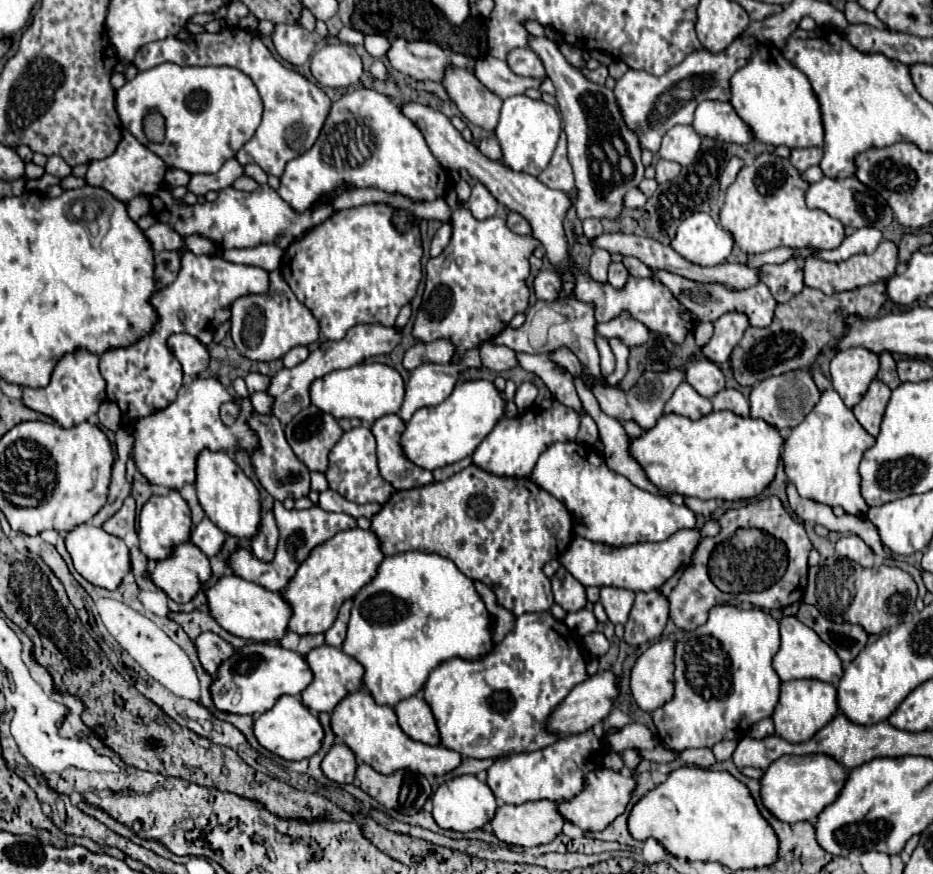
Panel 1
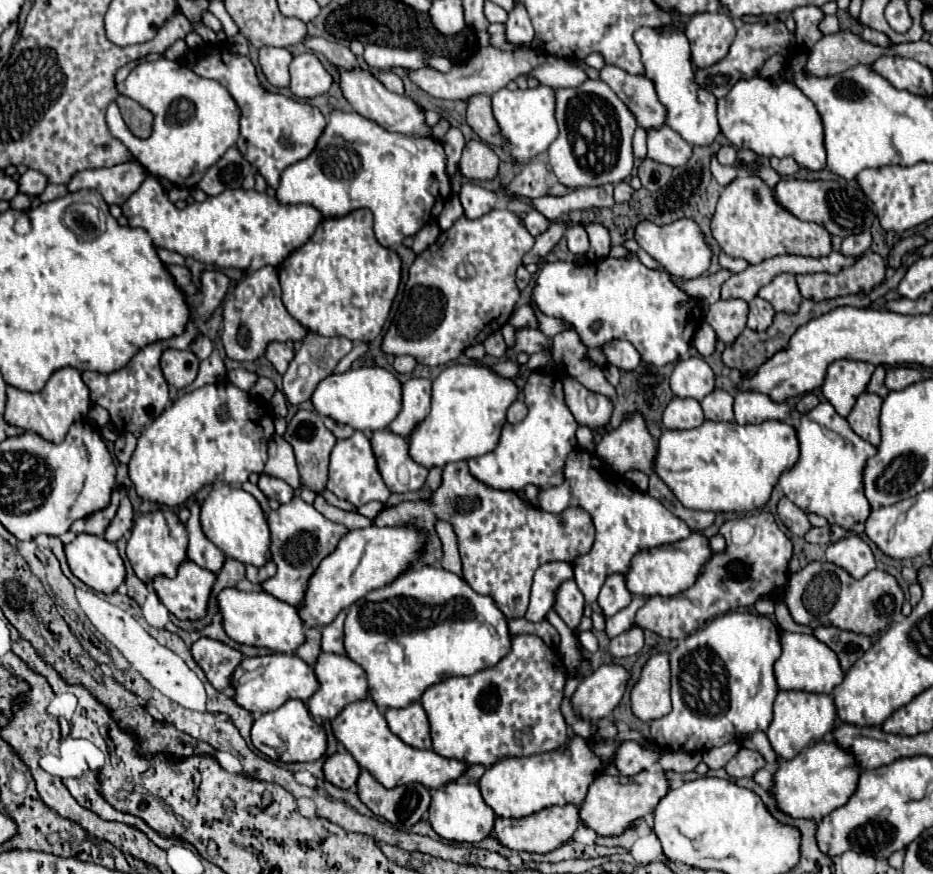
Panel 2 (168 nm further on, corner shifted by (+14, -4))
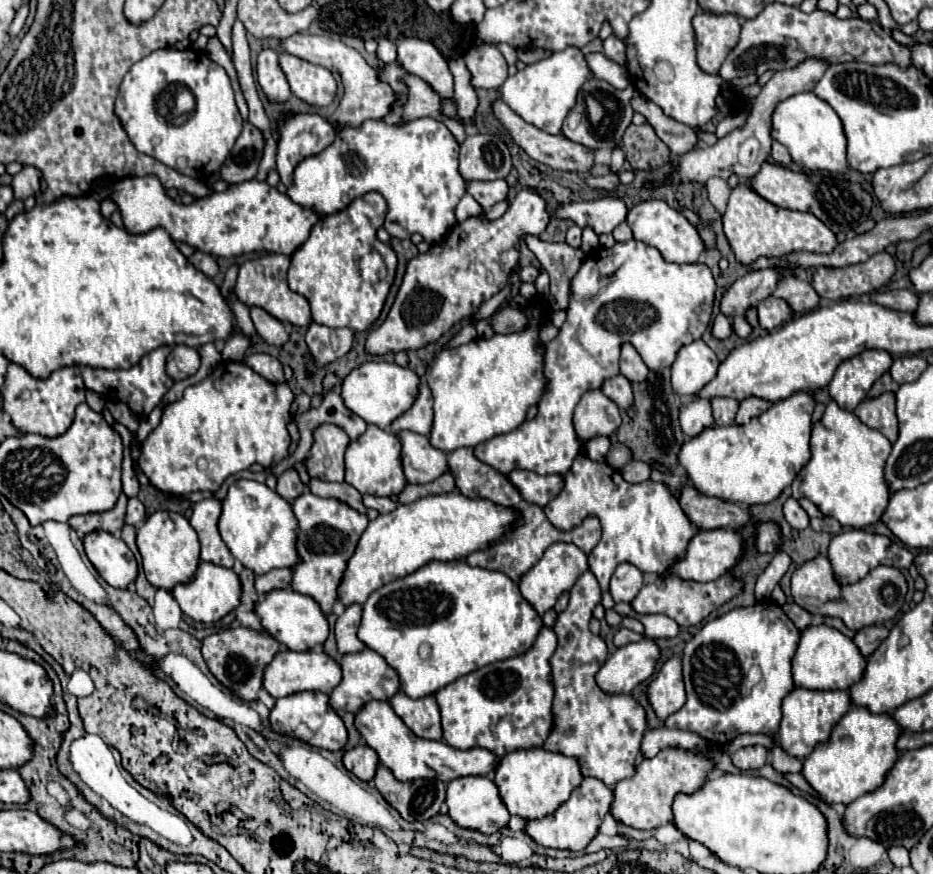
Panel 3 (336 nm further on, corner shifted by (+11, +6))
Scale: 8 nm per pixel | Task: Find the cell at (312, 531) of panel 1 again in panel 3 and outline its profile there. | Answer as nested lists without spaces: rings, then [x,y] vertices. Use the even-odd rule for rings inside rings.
[[[303,492],[297,500],[293,500],[291,508],[299,522],[295,540],[299,562],[293,568],[291,588],[299,594],[311,596],[323,612],[331,612],[331,606],[337,602],[335,588],[341,580],[341,568],[345,568],[345,560],[353,554],[353,548],[365,530],[365,524],[369,524],[369,518],[345,508],[339,500],[325,500],[313,496],[311,492]]]

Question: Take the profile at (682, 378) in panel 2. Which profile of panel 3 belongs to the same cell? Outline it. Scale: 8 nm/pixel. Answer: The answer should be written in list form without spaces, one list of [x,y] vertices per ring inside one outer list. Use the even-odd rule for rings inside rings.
[[[695,340],[677,352],[677,360],[671,366],[673,390],[679,396],[695,396],[715,378],[717,370],[719,360],[713,350],[703,340]]]

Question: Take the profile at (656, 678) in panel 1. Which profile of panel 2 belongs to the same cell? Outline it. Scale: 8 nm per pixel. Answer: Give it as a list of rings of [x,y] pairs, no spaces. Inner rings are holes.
[[[656,654],[642,668],[640,680],[632,690],[632,712],[644,722],[652,722],[670,710],[670,660],[668,654]]]

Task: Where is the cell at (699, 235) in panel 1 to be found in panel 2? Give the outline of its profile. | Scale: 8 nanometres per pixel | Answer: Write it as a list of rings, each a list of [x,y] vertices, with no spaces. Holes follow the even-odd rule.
[[[688,218],[676,220],[666,226],[658,226],[650,220],[642,220],[634,228],[634,240],[638,242],[638,246],[644,252],[648,252],[658,264],[662,264],[670,274],[674,274],[678,278],[698,278],[700,274],[704,274],[708,270],[710,260],[712,260],[712,252],[706,244],[698,224]]]

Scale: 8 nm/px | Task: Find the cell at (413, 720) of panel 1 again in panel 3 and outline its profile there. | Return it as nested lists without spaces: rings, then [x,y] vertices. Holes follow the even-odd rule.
[[[397,692],[389,700],[395,714],[407,724],[407,728],[425,740],[441,740],[441,718],[439,706],[433,696],[425,696],[419,700],[407,698],[403,692]]]

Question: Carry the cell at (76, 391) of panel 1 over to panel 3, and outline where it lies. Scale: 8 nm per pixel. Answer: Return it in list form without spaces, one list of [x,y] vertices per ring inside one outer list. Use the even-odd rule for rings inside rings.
[[[9,364],[3,390],[3,408],[11,416],[11,422],[21,432],[33,432],[41,436],[61,436],[73,422],[77,404],[85,402],[85,384],[79,366],[65,366],[55,370],[49,378],[33,378],[21,366]]]

